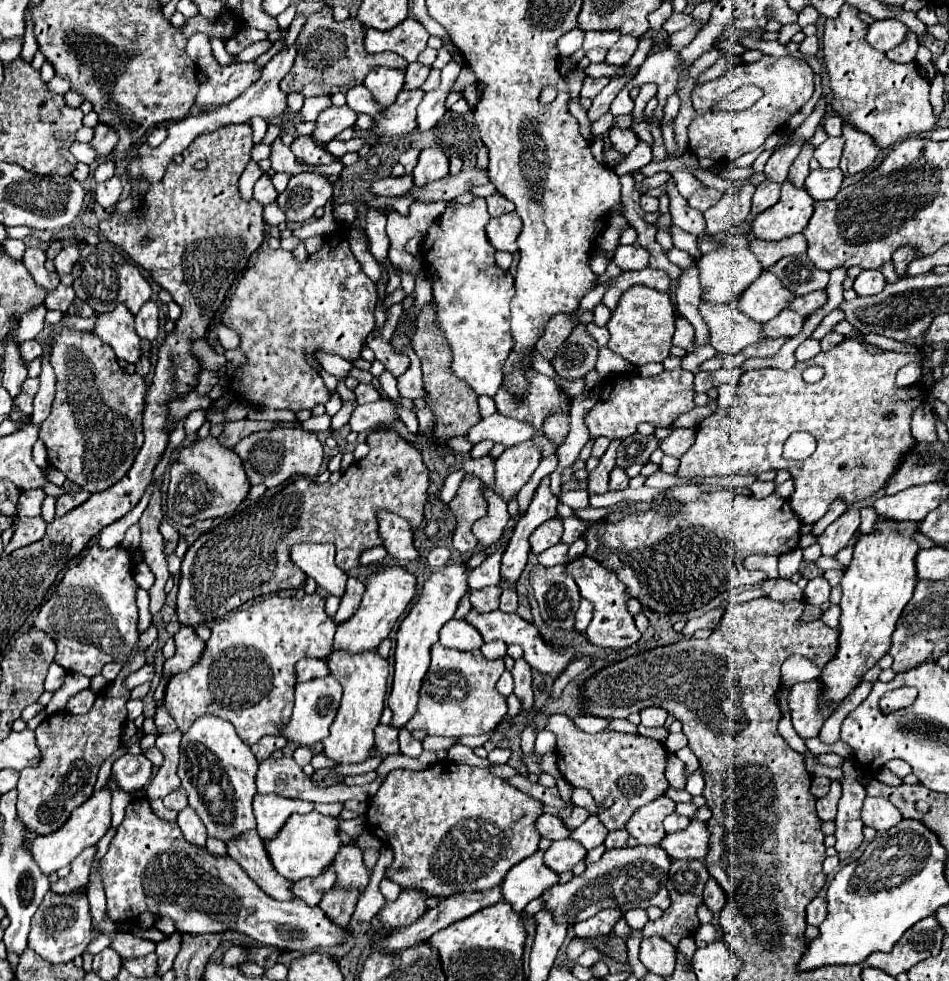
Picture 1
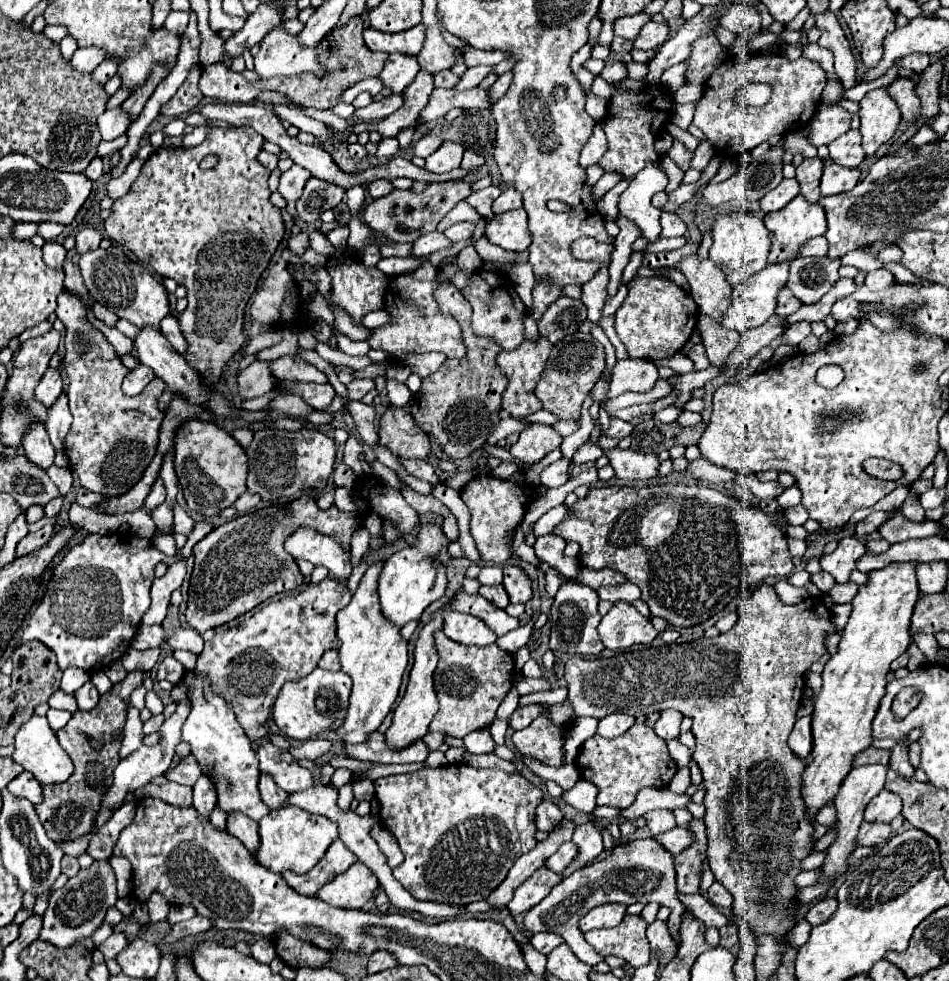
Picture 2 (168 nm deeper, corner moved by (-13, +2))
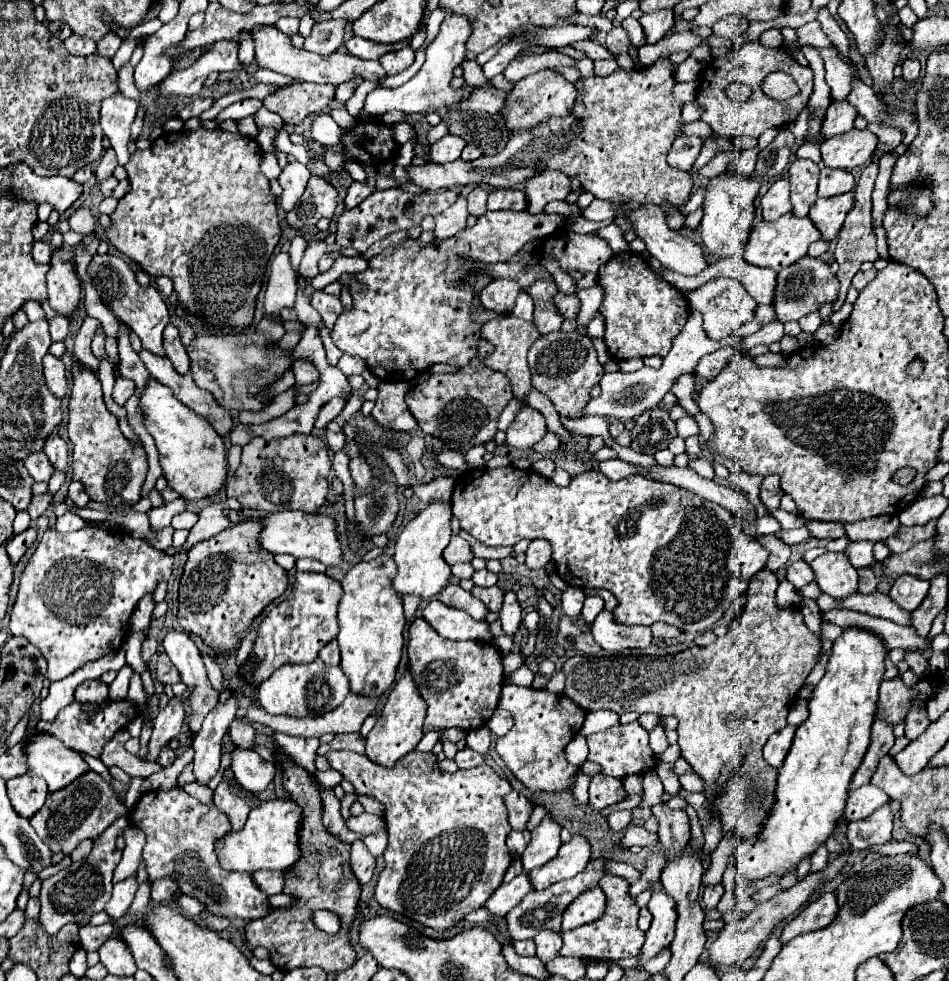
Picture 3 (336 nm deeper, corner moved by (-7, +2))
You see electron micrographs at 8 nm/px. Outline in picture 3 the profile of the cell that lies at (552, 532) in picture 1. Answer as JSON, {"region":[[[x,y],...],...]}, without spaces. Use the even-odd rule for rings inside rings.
{"region":[[[544,539],[532,541],[526,551],[526,567],[528,569],[542,569],[550,561],[550,555],[552,555],[552,549],[550,549],[548,541],[544,541]]]}

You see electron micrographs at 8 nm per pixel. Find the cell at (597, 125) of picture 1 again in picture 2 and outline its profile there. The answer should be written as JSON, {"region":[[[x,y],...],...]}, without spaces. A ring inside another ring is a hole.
{"region":[[[596,123],[592,137],[588,139],[586,147],[582,149],[580,165],[582,167],[590,167],[590,165],[598,163],[600,157],[602,157],[602,153],[606,151],[606,147],[608,147],[608,141],[606,141],[606,133],[604,133],[604,125],[602,123]]]}

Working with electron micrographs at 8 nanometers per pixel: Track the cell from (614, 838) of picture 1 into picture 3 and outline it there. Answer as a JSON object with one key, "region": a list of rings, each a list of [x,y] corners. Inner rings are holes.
{"region":[[[614,809],[610,815],[608,815],[608,823],[614,831],[624,831],[630,823],[632,823],[632,811],[620,811],[620,809]]]}

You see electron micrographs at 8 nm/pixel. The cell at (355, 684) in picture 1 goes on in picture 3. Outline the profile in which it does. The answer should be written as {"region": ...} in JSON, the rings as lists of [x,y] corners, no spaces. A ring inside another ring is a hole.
{"region":[[[380,555],[374,561],[356,563],[346,577],[340,581],[342,585],[342,601],[338,609],[340,633],[338,643],[342,651],[340,667],[350,679],[350,691],[380,697],[394,683],[396,667],[402,657],[404,647],[404,609],[402,599],[392,587],[392,579],[396,577],[396,563],[388,555]]]}

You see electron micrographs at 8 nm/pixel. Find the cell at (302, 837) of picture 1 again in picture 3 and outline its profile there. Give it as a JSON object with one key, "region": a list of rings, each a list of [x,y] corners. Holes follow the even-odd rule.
{"region":[[[264,801],[248,813],[248,819],[240,831],[230,831],[216,841],[216,853],[220,865],[226,871],[286,871],[300,859],[300,847],[296,829],[300,827],[300,807],[292,801]]]}

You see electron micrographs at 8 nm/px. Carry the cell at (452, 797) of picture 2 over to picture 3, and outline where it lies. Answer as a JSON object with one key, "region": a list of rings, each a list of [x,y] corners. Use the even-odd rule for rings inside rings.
{"region":[[[330,751],[326,753],[326,759],[332,769],[342,773],[342,777],[356,787],[358,795],[376,797],[386,807],[384,819],[388,825],[390,843],[384,855],[386,867],[374,889],[374,897],[382,907],[402,913],[408,919],[442,933],[456,927],[470,911],[480,909],[496,887],[500,887],[512,861],[506,847],[506,835],[512,827],[508,825],[502,799],[512,787],[492,767],[478,765],[472,769],[446,773],[438,769],[438,761],[432,753],[422,751],[410,751],[396,763],[394,769],[384,769],[374,761],[368,761],[368,757],[352,751]]]}

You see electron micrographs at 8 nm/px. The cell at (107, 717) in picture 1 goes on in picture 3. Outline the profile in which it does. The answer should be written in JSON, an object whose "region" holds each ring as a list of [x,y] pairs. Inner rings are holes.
{"region":[[[94,771],[80,777],[80,781],[48,795],[44,807],[30,819],[30,825],[52,853],[70,855],[82,839],[94,839],[102,835],[118,817],[126,815],[126,807],[116,799],[108,783]]]}

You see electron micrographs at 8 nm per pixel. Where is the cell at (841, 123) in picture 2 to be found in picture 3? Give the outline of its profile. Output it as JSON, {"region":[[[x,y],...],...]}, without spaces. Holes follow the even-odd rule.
{"region":[[[832,101],[828,107],[828,113],[822,123],[822,133],[828,137],[838,133],[848,133],[854,127],[854,119],[858,117],[858,111],[848,101]]]}

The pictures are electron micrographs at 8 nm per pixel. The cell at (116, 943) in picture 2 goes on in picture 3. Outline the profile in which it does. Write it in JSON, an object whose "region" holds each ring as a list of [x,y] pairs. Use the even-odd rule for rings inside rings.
{"region":[[[104,923],[104,925],[84,925],[80,927],[80,943],[86,951],[98,951],[98,947],[112,935],[114,927],[112,923]]]}

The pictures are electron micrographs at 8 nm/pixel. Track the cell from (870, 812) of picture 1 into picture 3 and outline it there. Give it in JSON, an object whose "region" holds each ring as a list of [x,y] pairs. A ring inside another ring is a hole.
{"region":[[[872,783],[862,785],[862,787],[854,789],[854,791],[850,791],[844,817],[848,821],[864,819],[864,817],[872,815],[874,809],[878,809],[880,805],[884,805],[888,799],[890,797],[882,789],[876,789],[876,785],[872,785]]]}

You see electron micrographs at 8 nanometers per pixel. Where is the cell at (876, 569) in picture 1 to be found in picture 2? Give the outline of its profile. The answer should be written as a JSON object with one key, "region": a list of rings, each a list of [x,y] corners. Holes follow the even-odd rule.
{"region":[[[916,561],[910,563],[888,563],[882,569],[870,571],[868,581],[860,585],[856,597],[852,599],[852,615],[848,619],[848,625],[840,633],[842,639],[838,643],[836,655],[830,657],[830,661],[824,665],[822,671],[822,691],[818,693],[814,701],[814,713],[812,713],[812,739],[814,747],[810,753],[808,767],[804,771],[804,801],[808,805],[810,817],[816,815],[816,811],[826,803],[834,799],[834,793],[838,793],[838,785],[846,777],[846,773],[852,769],[852,759],[862,749],[870,747],[872,735],[870,735],[870,721],[874,719],[874,713],[878,709],[878,701],[886,693],[886,673],[890,669],[890,663],[900,657],[906,647],[910,645],[910,617],[912,609],[920,597],[918,579],[916,579]]]}

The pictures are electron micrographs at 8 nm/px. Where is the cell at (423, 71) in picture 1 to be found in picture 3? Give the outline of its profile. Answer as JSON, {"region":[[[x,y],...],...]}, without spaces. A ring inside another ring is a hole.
{"region":[[[398,123],[398,125],[394,125],[394,137],[400,145],[404,145],[416,137],[416,131],[414,131],[414,127],[408,127],[408,123]]]}

